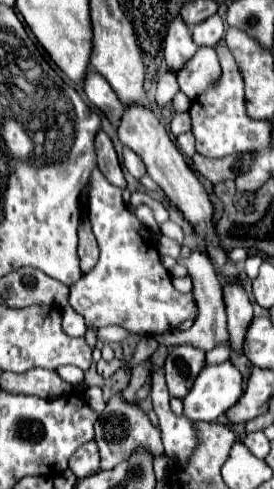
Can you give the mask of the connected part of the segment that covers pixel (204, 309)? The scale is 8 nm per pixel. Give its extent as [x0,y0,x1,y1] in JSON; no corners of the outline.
[153,252,229,350]

